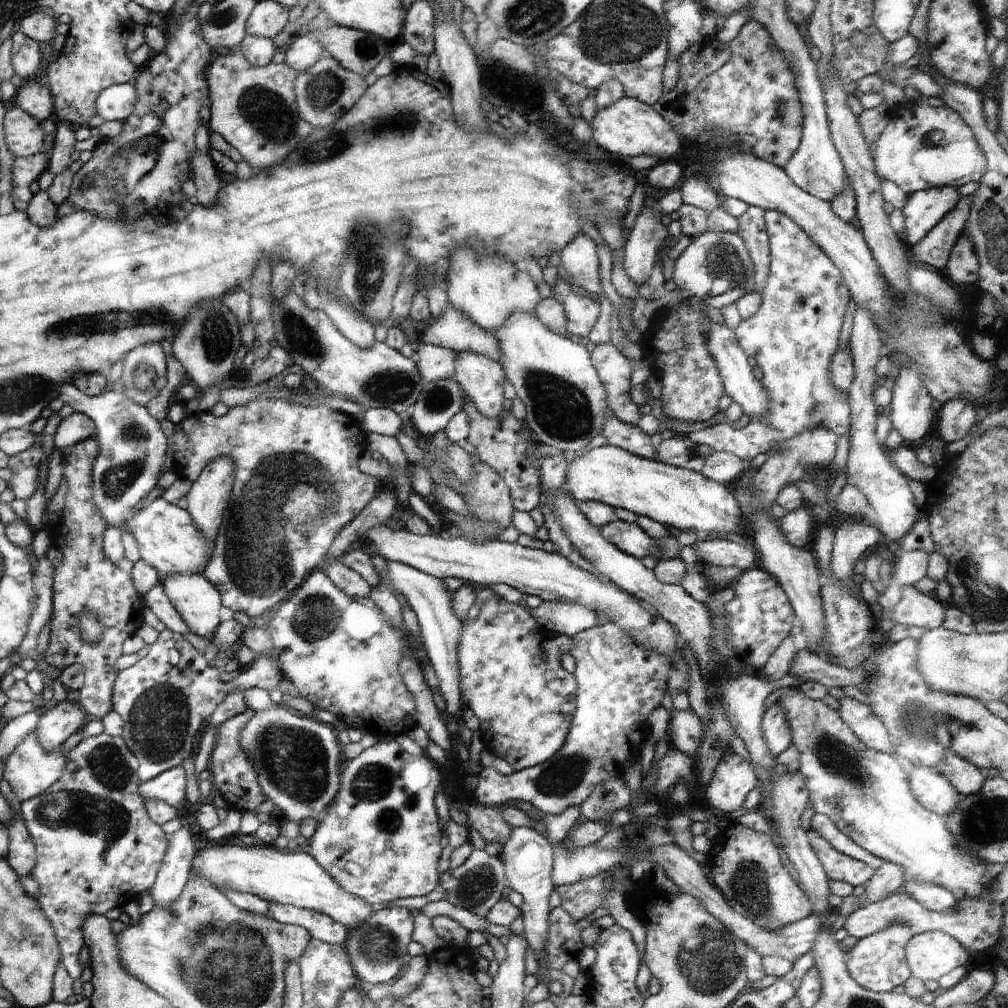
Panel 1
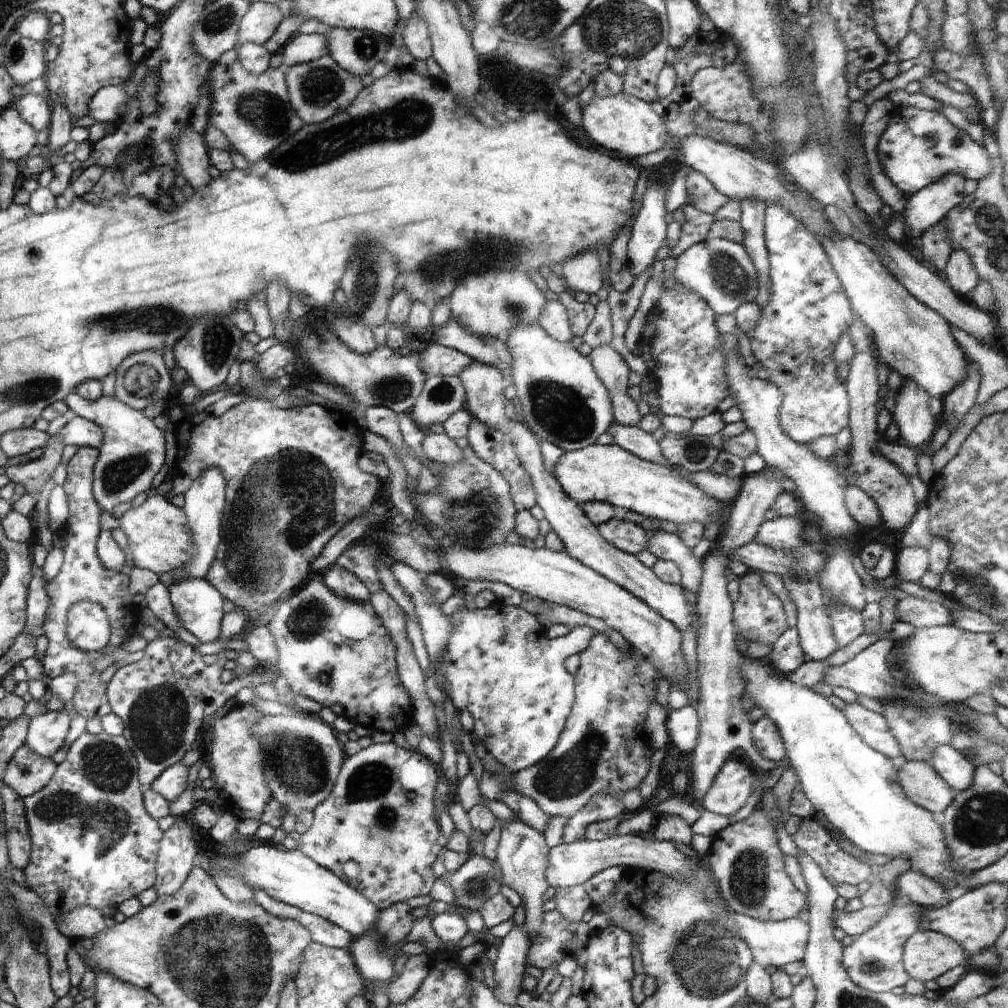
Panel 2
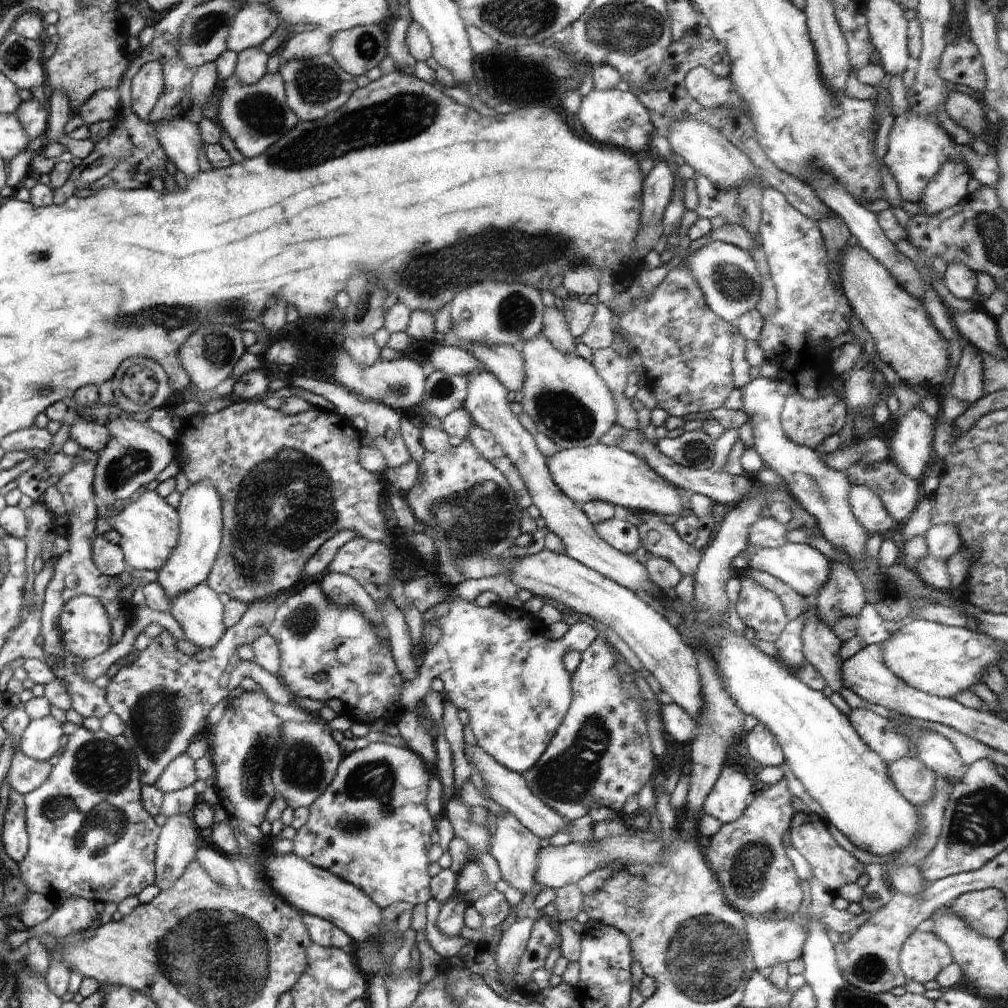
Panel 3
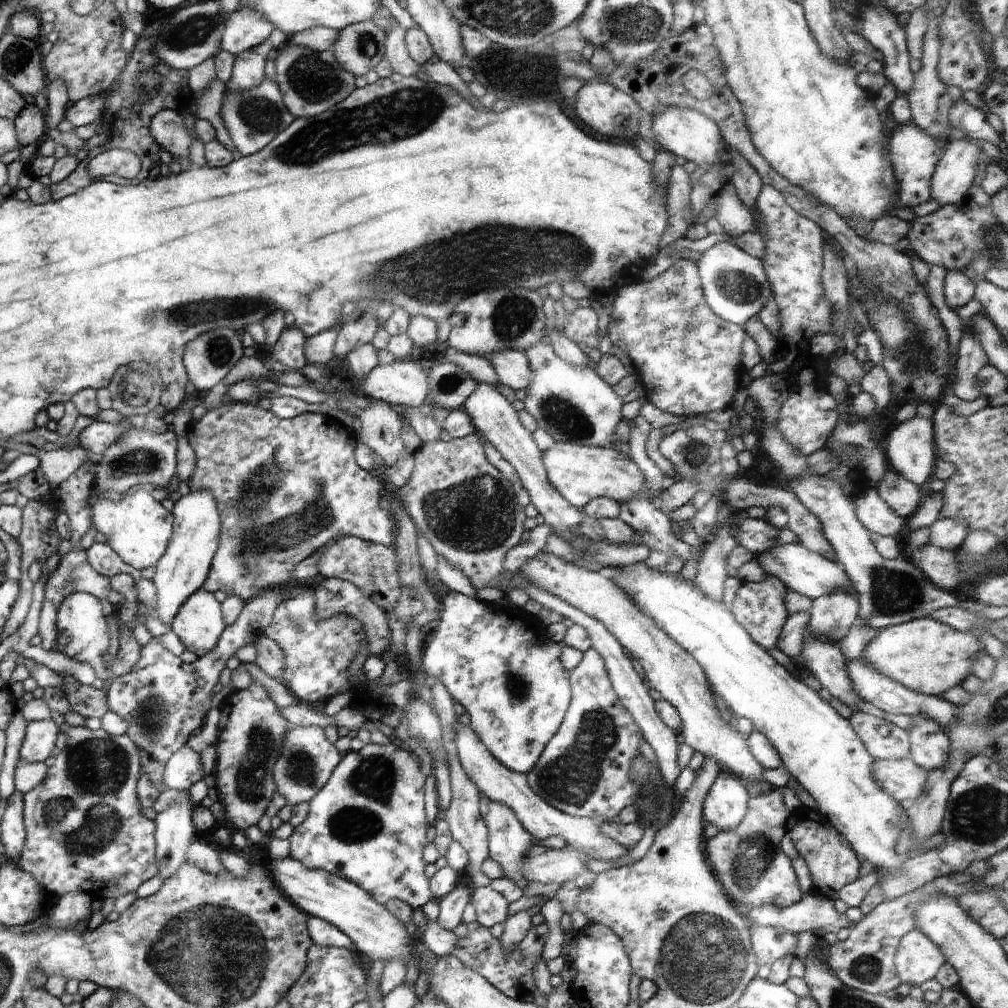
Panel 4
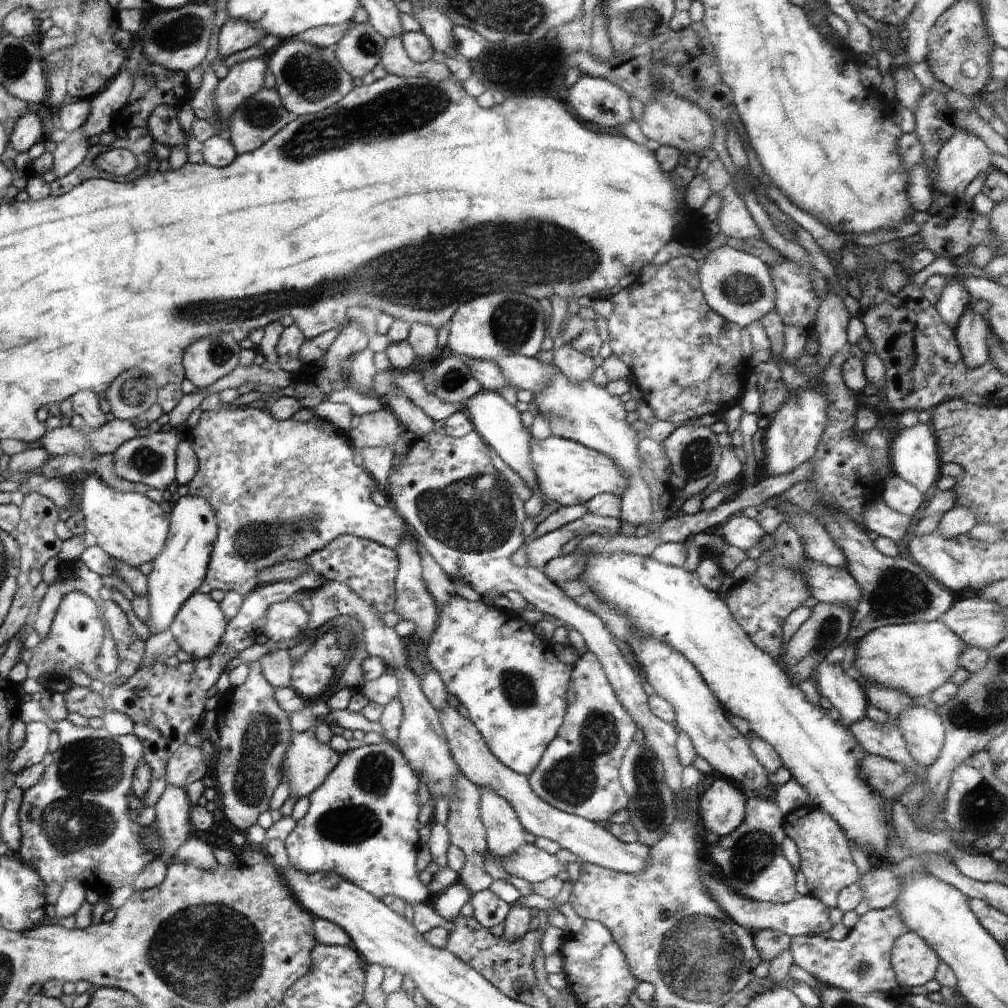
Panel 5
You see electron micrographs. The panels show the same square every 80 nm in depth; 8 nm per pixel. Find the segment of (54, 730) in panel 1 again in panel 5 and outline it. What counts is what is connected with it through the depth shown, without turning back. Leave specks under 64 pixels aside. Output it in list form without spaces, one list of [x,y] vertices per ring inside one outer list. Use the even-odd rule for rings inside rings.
[[[36,721],[26,725],[27,735],[24,744],[14,753],[10,764],[8,764],[7,774],[13,775],[23,768],[40,763],[46,756],[48,744],[50,744],[50,734],[52,730],[47,723]]]

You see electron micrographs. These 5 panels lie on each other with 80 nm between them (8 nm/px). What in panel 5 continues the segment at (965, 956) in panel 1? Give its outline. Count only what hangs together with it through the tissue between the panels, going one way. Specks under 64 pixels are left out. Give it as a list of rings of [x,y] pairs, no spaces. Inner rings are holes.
[[[904,930],[895,940],[891,965],[899,986],[916,988],[935,978],[938,955],[914,931]]]

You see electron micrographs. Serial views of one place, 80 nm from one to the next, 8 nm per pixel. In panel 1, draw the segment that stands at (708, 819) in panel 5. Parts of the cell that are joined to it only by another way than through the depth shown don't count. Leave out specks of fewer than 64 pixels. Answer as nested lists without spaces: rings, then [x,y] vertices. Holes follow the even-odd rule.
[[[731,752],[716,766],[705,796],[709,807],[732,813],[742,809],[749,792],[756,786],[759,783],[750,764]]]

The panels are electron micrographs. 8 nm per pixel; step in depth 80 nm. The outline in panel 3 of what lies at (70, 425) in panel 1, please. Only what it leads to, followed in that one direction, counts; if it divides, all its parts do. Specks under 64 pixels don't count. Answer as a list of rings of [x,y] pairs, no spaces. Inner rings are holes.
[[[82,417],[76,419],[70,428],[70,438],[80,445],[81,449],[98,453],[104,450],[111,435],[105,422],[86,421]]]

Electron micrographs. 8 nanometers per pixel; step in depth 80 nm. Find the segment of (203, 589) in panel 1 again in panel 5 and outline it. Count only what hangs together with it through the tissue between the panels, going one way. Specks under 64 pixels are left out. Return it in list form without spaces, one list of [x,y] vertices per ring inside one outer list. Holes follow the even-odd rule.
[[[198,591],[181,606],[180,612],[177,613],[169,629],[180,648],[188,652],[194,660],[200,660],[210,657],[220,646],[229,624],[226,619],[227,616],[221,609],[220,603],[214,601],[209,594]]]

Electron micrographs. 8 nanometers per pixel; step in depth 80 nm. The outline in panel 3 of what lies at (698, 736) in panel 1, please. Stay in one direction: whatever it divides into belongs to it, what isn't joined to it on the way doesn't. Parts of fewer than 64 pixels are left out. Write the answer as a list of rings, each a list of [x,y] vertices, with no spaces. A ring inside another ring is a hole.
[[[675,703],[661,705],[660,716],[664,723],[664,733],[670,740],[688,745],[692,736],[696,735],[697,726],[694,724],[694,718],[690,718],[686,710],[682,710]]]

